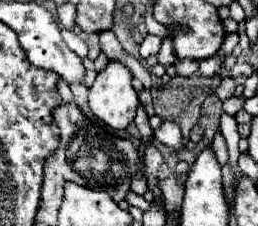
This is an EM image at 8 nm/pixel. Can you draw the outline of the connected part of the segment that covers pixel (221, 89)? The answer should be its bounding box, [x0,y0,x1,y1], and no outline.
[214,78,236,100]

